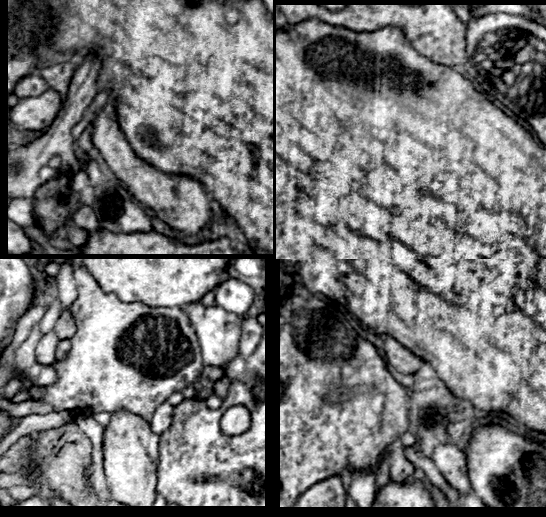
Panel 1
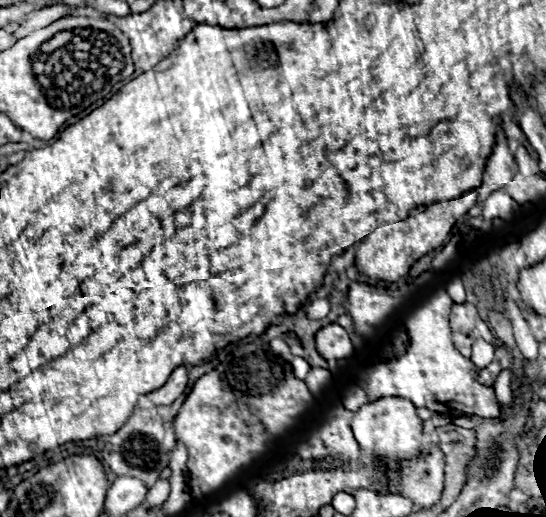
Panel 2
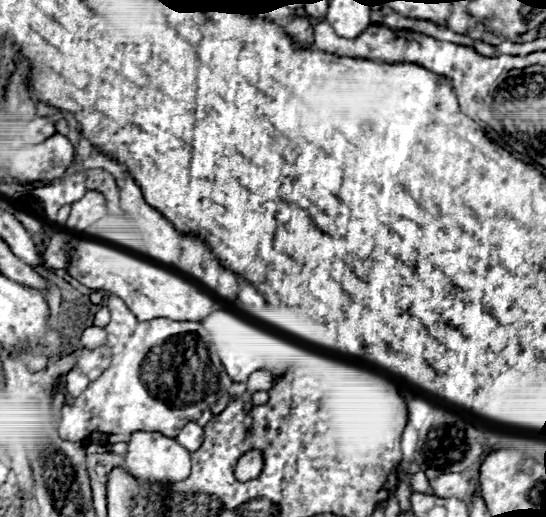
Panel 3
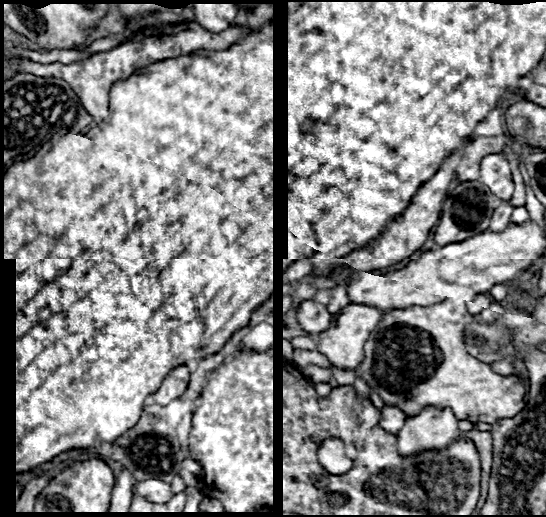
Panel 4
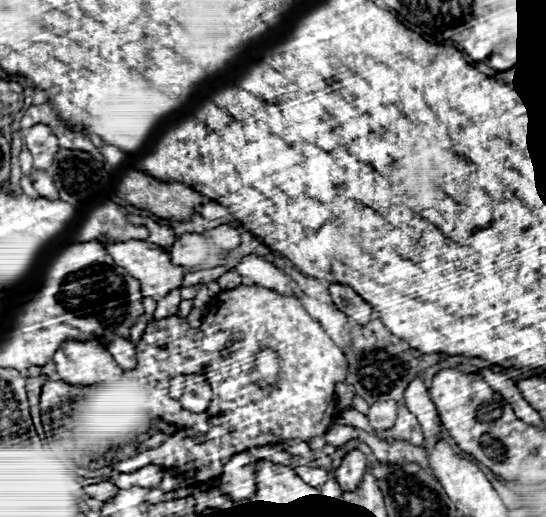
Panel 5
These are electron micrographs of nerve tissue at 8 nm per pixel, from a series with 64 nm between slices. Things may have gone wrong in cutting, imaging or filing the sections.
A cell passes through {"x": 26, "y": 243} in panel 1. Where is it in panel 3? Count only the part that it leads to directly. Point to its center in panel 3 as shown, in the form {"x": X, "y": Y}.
{"x": 21, "y": 241}

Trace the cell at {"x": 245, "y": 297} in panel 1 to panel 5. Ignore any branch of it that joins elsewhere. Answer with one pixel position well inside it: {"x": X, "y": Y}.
{"x": 191, "y": 250}

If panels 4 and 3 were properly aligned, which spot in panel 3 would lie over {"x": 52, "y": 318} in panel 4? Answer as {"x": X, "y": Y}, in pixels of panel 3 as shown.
{"x": 514, "y": 342}

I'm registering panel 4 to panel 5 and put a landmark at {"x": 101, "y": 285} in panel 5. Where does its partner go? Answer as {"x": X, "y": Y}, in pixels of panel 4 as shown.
{"x": 401, "y": 345}

